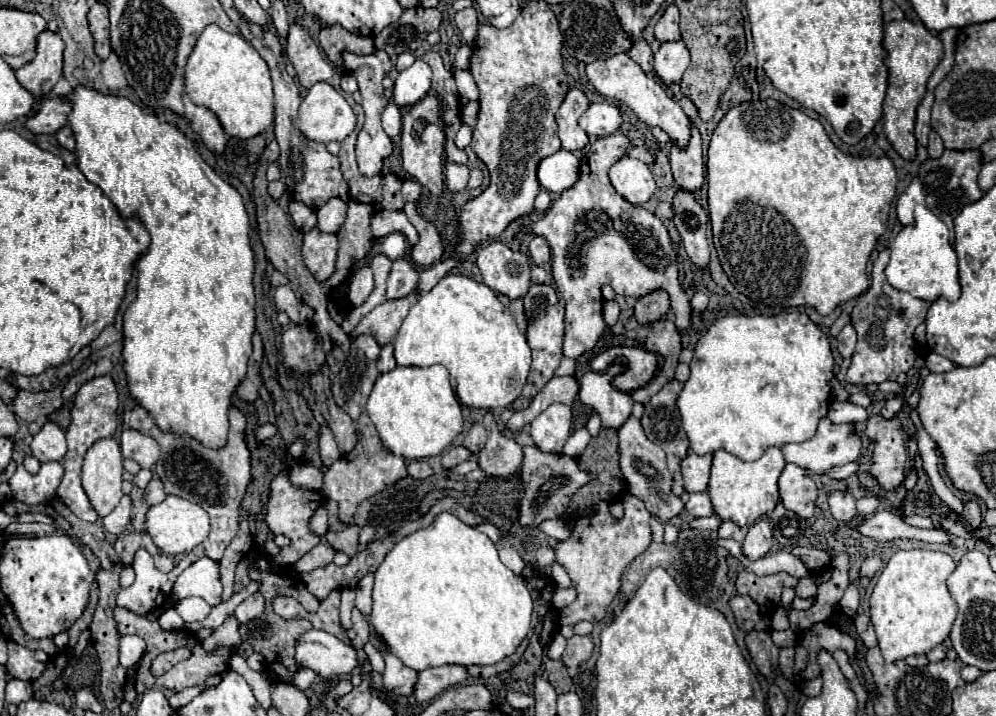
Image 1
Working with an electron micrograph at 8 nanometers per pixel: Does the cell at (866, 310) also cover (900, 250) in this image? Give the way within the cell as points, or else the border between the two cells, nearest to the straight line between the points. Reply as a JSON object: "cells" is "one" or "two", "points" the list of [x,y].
{"cells":"two","points":[[888,246],[890,248],[890,261],[884,270],[888,282],[895,289],[917,299],[927,301],[930,304]]}

